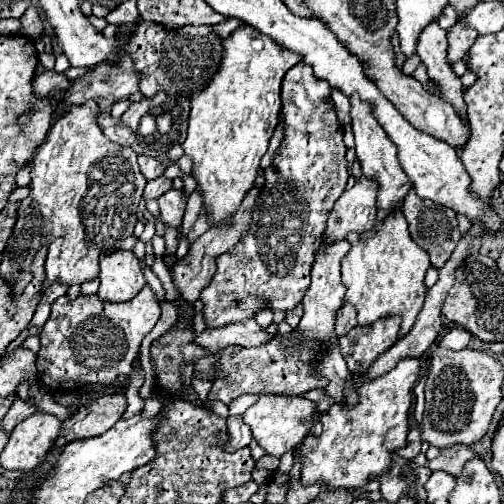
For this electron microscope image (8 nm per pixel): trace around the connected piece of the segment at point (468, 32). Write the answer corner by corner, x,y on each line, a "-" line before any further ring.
454,24
448,30
448,60
456,62
462,60
462,56
472,48
478,32
464,24

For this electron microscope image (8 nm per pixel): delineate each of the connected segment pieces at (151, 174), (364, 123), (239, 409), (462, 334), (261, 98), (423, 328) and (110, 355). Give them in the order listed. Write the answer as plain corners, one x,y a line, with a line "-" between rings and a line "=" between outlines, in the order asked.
142,154
142,156
138,156
138,164
140,164
140,172
146,176
146,180
154,180
154,178
162,176
166,170
166,164
154,156
=
356,92
350,96
350,118
352,118
352,124
354,124
356,158
362,164
362,174
378,182
378,208
388,210
388,212
398,210
400,204
402,204
402,200
404,200
404,196
406,196
406,190
410,190
412,184
408,182
406,174
402,172
402,168
398,164
396,144
390,142
388,134
378,124
376,116
372,112
372,104
370,102
362,102
=
244,394
239,396
228,406
229,415
242,415
244,412
258,400
257,394
=
452,328
442,340
440,344
450,348
450,350
460,350
462,346
466,348
468,346
468,340
470,340
470,332
466,332
464,328
=
238,26
222,40
222,62
204,90
192,96
184,152
194,160
194,178
204,194
212,224
230,218
254,186
260,160
278,124
280,84
284,74
302,60
300,54
276,44
254,26
=
472,226
470,228
470,234
466,236
466,238
460,238
460,244
458,244
458,248
454,250
454,254
452,254
452,258
440,268
440,278
438,278
438,282
428,290
428,294
426,294
426,302
424,302
424,308
422,308
422,312
418,314
418,320
416,320
416,324
414,324
414,328
404,336
404,338
400,338
388,352
384,352
384,354
380,354
378,356
378,360
364,372
364,376
366,378
376,378
376,376
382,376
382,374
386,374
390,368
394,368
396,364
398,364
398,360
400,358
418,358
418,356
422,356
428,348
430,348
430,344
438,338
438,332
440,332
440,326
442,326
442,318
440,318
440,308
442,308
442,300
446,298
446,292
450,290
450,284
454,284
454,272
456,272
456,268
458,268
458,264
464,260
464,256
466,256
466,252
468,252
468,246
470,246
470,242
474,240
474,238
480,238
482,236
482,228
478,228
478,226
=
148,284
130,302
106,302
106,300
100,300
96,294
94,296
80,294
74,300
68,294
60,296
52,304
52,314
40,332
42,348
40,348
38,360
36,360
38,380
54,392
62,392
62,390
72,392
74,388
82,388
86,384
96,384
96,382
110,384
110,382
114,382
116,376
130,374
132,362
138,356
138,348
140,348
144,336
156,326
158,318
160,318
160,304
156,302

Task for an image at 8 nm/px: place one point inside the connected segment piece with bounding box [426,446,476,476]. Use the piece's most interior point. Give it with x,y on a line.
450,460

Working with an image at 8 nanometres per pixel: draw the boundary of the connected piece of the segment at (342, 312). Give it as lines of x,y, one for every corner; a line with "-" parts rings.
342,304
342,308
340,308
338,314
336,314
336,334
338,334
338,336
348,334
356,324
358,324
358,322
356,322
356,312
354,312
354,308
352,308
350,304

